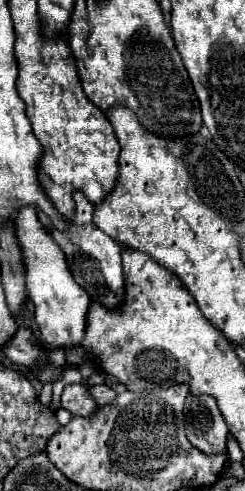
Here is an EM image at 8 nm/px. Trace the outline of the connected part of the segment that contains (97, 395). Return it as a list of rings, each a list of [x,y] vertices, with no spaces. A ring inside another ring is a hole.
[[[106,384],[94,386],[94,388],[90,390],[90,394],[92,394],[92,398],[96,400],[98,406],[106,406],[106,400],[114,400],[114,398],[116,398],[116,392],[114,392],[110,386],[106,386]]]

